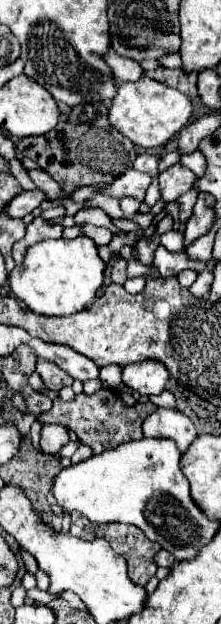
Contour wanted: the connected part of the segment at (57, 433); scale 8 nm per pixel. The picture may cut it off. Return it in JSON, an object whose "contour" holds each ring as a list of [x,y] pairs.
{"contour":[[[43,425],[41,451],[55,455],[63,445],[69,443],[69,431],[63,425]]]}

